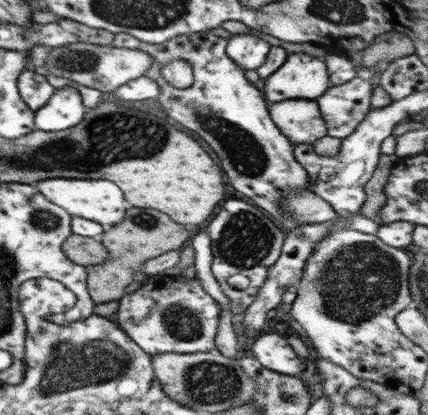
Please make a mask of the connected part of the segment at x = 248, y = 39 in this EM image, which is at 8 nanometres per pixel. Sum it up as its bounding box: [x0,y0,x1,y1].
[225,34,271,70]

